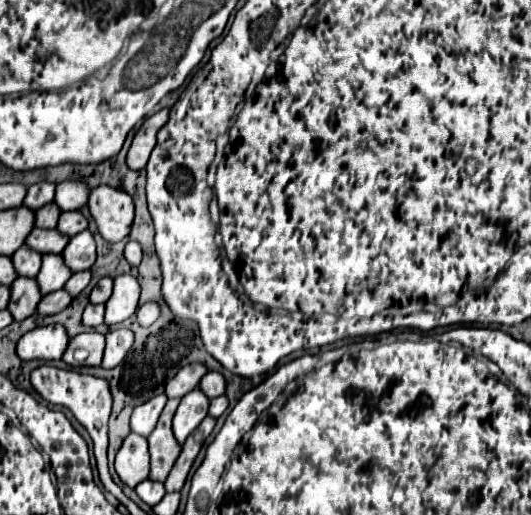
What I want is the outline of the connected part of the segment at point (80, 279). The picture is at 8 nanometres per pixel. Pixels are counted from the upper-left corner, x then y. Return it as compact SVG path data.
M85 269L85 271L79 271L79 273L73 273L73 277L65 283L65 289L67 291L71 291L71 295L73 297L77 297L89 283L91 283L91 277L93 277L93 273L91 273L91 269Z

